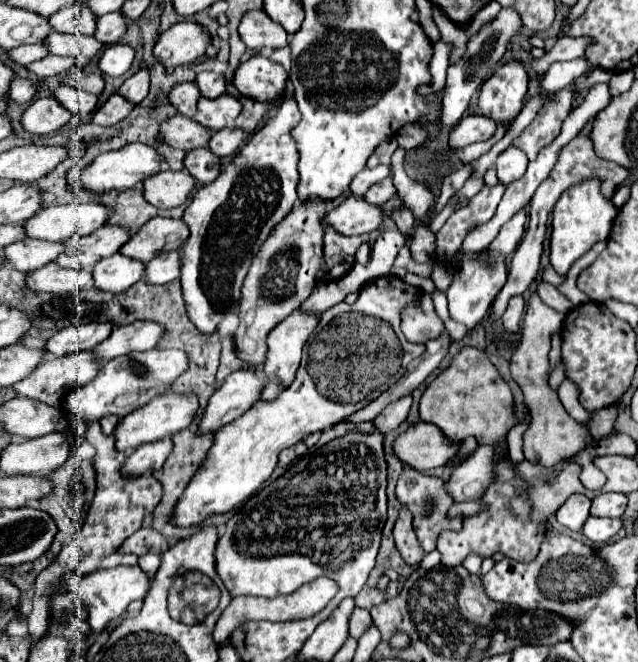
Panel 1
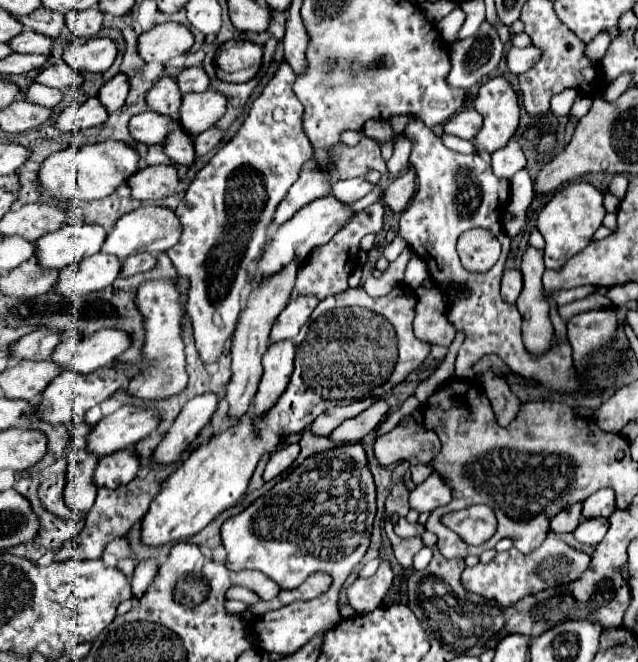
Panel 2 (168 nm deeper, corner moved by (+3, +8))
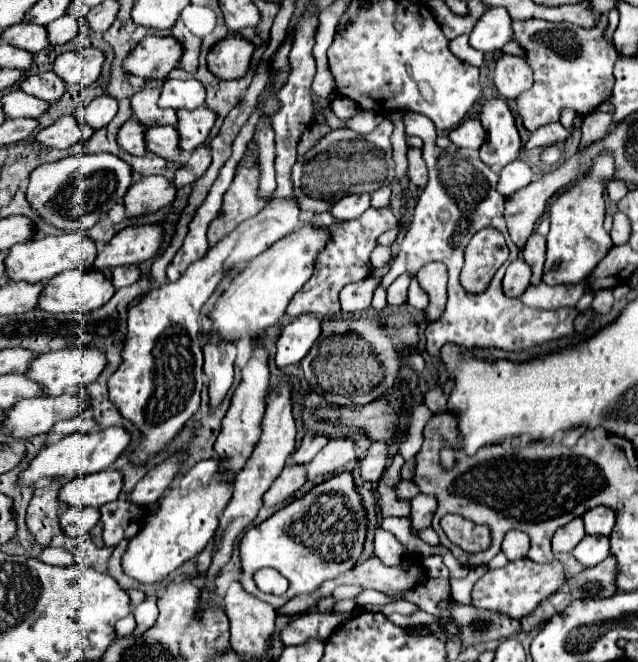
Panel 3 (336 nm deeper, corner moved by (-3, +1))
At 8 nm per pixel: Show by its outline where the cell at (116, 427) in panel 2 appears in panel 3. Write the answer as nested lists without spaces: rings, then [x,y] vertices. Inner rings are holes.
[[[112,426],[106,430],[94,430],[94,432],[76,432],[70,436],[64,436],[58,442],[46,444],[36,458],[28,464],[26,470],[20,472],[18,476],[18,486],[32,486],[36,484],[40,478],[80,478],[80,476],[88,476],[88,474],[96,474],[100,470],[106,470],[130,444],[130,432],[120,428],[120,426]]]

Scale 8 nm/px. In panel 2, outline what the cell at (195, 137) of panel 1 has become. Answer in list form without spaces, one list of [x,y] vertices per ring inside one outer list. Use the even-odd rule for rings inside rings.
[[[144,111],[142,115],[134,117],[134,121],[130,121],[130,135],[140,141],[140,143],[164,143],[168,133],[172,131],[174,119],[154,113],[154,111]]]

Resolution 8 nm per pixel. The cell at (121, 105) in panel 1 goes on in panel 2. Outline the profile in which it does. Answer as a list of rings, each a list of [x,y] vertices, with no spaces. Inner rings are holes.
[[[90,97],[86,103],[82,103],[80,107],[66,107],[64,113],[58,117],[56,127],[60,131],[78,131],[78,129],[86,129],[86,127],[98,127],[104,125],[106,119],[110,117],[108,109],[102,105],[102,101],[98,97]]]

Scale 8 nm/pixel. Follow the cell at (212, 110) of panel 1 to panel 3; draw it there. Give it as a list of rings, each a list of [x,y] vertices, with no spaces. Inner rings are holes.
[[[198,108],[198,110],[180,110],[178,112],[180,124],[176,126],[180,132],[180,152],[182,154],[192,154],[198,146],[202,146],[212,130],[212,124],[216,116],[208,112],[208,108]]]

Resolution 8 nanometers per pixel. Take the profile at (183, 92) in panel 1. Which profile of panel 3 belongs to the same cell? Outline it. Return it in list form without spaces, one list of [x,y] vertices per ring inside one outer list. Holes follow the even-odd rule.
[[[144,88],[144,90],[136,92],[130,98],[130,106],[132,106],[134,116],[148,128],[156,126],[156,124],[176,126],[178,124],[176,112],[172,108],[160,108],[158,96],[160,96],[158,88]]]

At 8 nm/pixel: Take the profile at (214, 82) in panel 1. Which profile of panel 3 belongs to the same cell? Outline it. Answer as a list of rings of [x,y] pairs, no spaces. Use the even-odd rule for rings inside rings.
[[[168,78],[160,90],[158,104],[174,110],[180,110],[180,108],[196,110],[204,106],[204,86],[196,78],[188,78],[188,80]]]

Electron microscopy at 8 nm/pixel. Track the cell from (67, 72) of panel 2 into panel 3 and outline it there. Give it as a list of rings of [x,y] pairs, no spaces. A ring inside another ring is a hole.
[[[42,72],[42,74],[36,74],[36,76],[24,78],[20,82],[20,90],[52,104],[66,92],[66,84],[54,72]]]

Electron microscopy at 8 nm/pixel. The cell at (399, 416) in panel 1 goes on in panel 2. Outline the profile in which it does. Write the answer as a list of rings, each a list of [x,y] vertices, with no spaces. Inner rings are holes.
[[[376,401],[372,407],[368,407],[360,415],[356,415],[352,419],[346,419],[340,427],[336,427],[330,433],[330,437],[334,441],[338,441],[340,445],[342,443],[358,443],[358,441],[362,441],[364,435],[376,431],[386,421],[388,413],[390,413],[388,403],[386,401]]]

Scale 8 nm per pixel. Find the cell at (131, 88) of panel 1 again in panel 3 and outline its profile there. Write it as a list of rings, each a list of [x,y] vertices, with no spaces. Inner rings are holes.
[[[104,94],[94,98],[90,104],[78,108],[74,116],[78,118],[80,124],[88,124],[92,130],[98,130],[98,128],[104,128],[114,118],[116,112],[118,112],[116,100]]]

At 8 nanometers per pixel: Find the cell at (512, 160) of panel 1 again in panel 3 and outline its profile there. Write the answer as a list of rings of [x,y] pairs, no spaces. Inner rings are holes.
[[[514,160],[512,164],[504,166],[500,172],[500,182],[498,182],[498,192],[502,196],[510,196],[516,190],[528,186],[532,182],[532,170],[528,168],[526,162]]]

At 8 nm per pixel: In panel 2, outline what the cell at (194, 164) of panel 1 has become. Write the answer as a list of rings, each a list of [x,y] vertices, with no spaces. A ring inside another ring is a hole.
[[[174,129],[164,143],[166,155],[180,165],[194,165],[196,151],[194,151],[194,137],[184,129]]]

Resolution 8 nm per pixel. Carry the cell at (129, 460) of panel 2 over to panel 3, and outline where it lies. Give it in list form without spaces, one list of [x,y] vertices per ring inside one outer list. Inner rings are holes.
[[[108,468],[96,476],[82,476],[64,484],[58,490],[58,502],[68,508],[100,508],[118,498],[122,484],[122,474]]]

